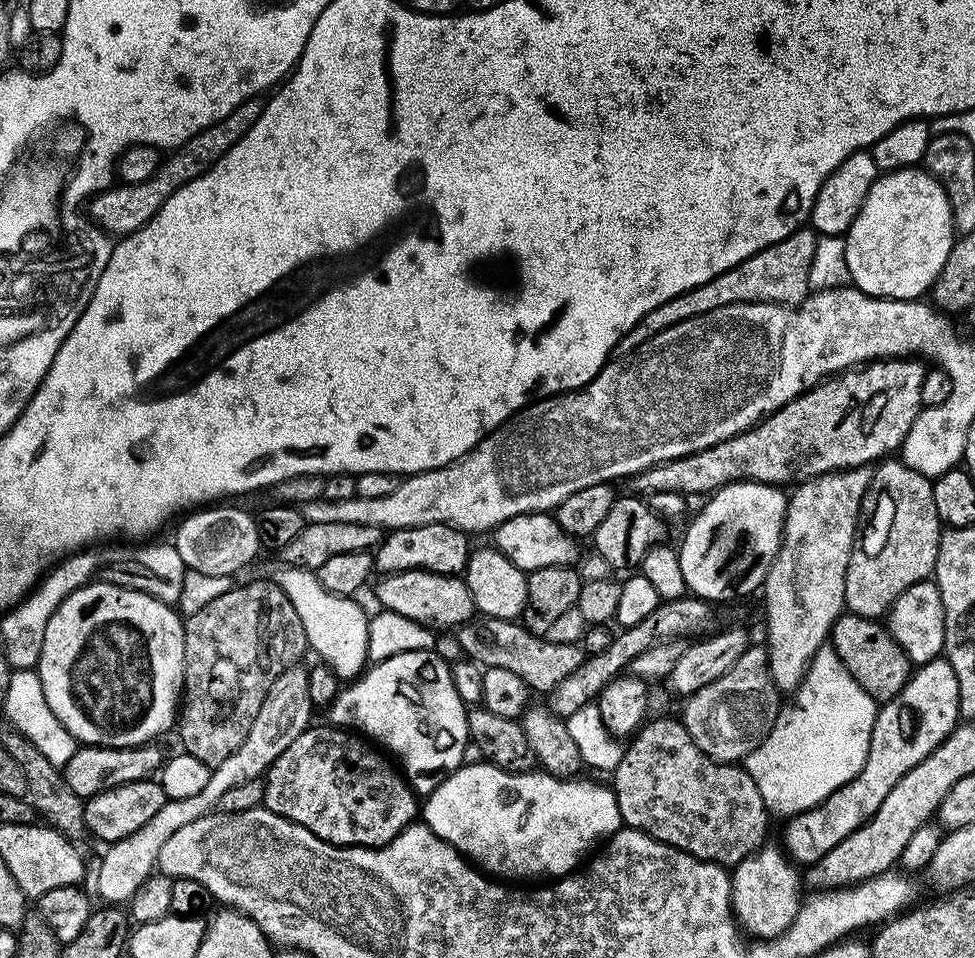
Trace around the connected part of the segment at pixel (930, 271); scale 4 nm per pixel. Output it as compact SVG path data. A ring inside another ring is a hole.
M920 166L877 175L874 186L870 186L870 194L866 194L866 202L862 202L858 218L854 218L843 239L851 283L861 292L867 296L885 296L887 300L923 297L940 277L954 243L948 195L942 190L939 180Z

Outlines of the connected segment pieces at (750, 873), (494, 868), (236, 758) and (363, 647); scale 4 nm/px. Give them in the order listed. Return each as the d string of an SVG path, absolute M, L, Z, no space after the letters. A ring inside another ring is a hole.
M780 846L760 848L731 869L732 914L736 917L736 923L749 937L773 940L792 925L802 903L802 876L796 871L797 865Z
M487 762L464 764L450 772L423 801L422 820L430 830L434 830L434 834L438 834L438 838L458 849L473 865L501 881L532 880L535 876L559 878L577 871L601 841L622 827L616 793L607 783L595 784L584 779L559 780L543 770L507 772Z
M287 668L274 682L274 686L270 686L262 702L262 710L258 710L258 718L254 718L254 726L250 726L250 734L246 734L246 742L242 742L242 746L238 746L238 750L230 754L226 762L212 769L210 782L206 782L206 787L190 798L168 799L162 810L158 810L158 814L154 814L154 818L150 818L150 822L142 826L142 830L134 830L134 834L121 840L113 840L105 847L108 849L100 856L101 870L98 873L95 895L104 899L101 901L108 906L127 905L132 895L153 875L162 842L167 842L170 834L182 830L182 826L190 826L190 822L209 815L219 805L226 790L242 786L242 782L263 777L268 767L278 758L278 754L282 754L282 750L286 750L286 746L290 746L290 742L294 742L298 734L310 727L313 723L312 715L314 709L308 689L308 668Z
M288 565L280 566L280 569L272 574L272 580L293 603L294 610L297 611L298 618L302 621L302 628L306 631L309 649L313 653L316 652L319 655L317 657L329 668L332 668L341 680L352 680L359 677L368 662L367 638L370 618L357 603L358 600L353 597L334 595L333 592L326 591L322 584L318 582L313 569L290 567Z

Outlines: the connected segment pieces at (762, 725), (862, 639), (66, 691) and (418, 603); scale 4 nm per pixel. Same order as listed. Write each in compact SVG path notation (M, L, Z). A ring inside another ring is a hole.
M749 646L742 654L742 658L738 658L738 662L734 662L734 666L730 666L730 670L722 674L722 678L714 678L714 682L702 686L702 690L698 690L693 696L683 701L682 723L684 729L690 734L690 738L694 738L694 746L698 746L698 750L702 750L711 760L721 764L735 764L743 761L745 756L749 756L770 734L782 711L780 699L782 699L782 693L772 681L772 675L768 669L767 647Z
M841 614L832 623L830 647L836 651L854 682L858 682L858 686L862 686L862 690L866 690L866 694L870 694L870 698L876 701L877 705L893 700L906 686L914 671L914 665L906 650L898 646L898 642L880 620Z
M89 582L83 588L74 590L55 610L46 625L46 634L42 643L41 658L38 665L42 690L54 718L66 726L66 730L81 745L93 748L136 748L140 744L151 744L168 727L178 720L178 709L182 703L184 691L184 620L176 613L177 609L170 604L163 604L152 596L142 594L133 588L123 588L117 584Z
M415 568L409 572L390 572L375 581L376 600L381 609L388 609L403 618L412 619L431 630L455 630L471 620L476 612L466 582L459 575L442 572L425 572Z

